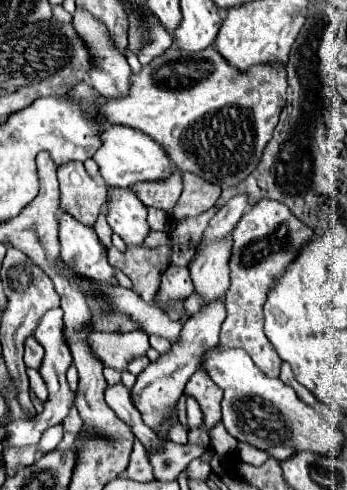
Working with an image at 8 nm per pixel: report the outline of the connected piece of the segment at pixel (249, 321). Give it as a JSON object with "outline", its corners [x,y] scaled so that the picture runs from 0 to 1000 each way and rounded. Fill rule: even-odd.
{"outline":[[[752,408],[689,449],[666,482],[666,588],[648,604],[654,649],[637,661],[631,702],[648,710],[712,714],[712,722],[729,731],[729,739],[764,767],[798,771],[810,731],[758,678],[758,620],[769,616],[775,592],[821,555],[827,539],[839,539],[850,522],[867,514],[867,506],[890,490],[902,490],[902,469],[879,461],[867,449],[856,449],[839,437],[839,429],[827,429],[816,416],[793,408]]]}

